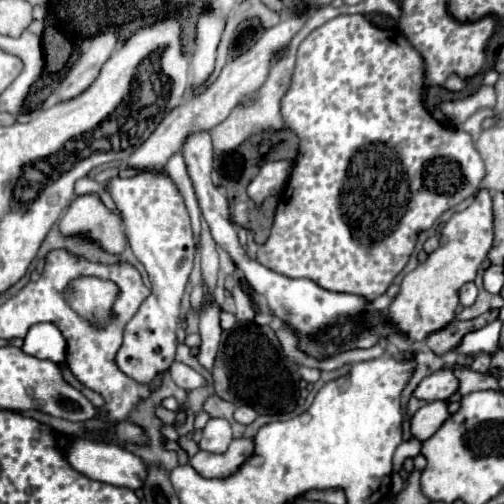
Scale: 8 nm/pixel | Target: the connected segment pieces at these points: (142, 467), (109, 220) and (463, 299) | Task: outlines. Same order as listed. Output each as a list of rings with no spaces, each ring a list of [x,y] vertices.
[[[74,438],[68,446],[68,462],[82,472],[84,476],[92,478],[92,480],[100,480],[112,486],[124,486],[130,490],[138,490],[142,488],[146,476],[148,476],[148,464],[136,456],[130,450],[124,450],[116,444],[104,444],[104,442],[94,442],[94,440],[86,440],[86,438]]]
[[[80,196],[72,202],[60,218],[60,232],[64,236],[88,236],[114,254],[126,248],[120,218],[94,196]]]
[[[468,282],[460,288],[458,292],[458,298],[460,298],[460,304],[462,306],[472,306],[476,302],[476,296],[478,296],[478,290],[476,290],[476,284],[474,282]]]

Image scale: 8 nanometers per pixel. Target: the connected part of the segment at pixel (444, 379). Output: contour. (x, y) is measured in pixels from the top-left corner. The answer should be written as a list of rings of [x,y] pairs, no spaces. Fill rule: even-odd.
[[[438,370],[420,382],[414,396],[422,398],[426,402],[448,400],[450,396],[454,396],[458,392],[458,386],[460,386],[460,382],[452,370]]]

